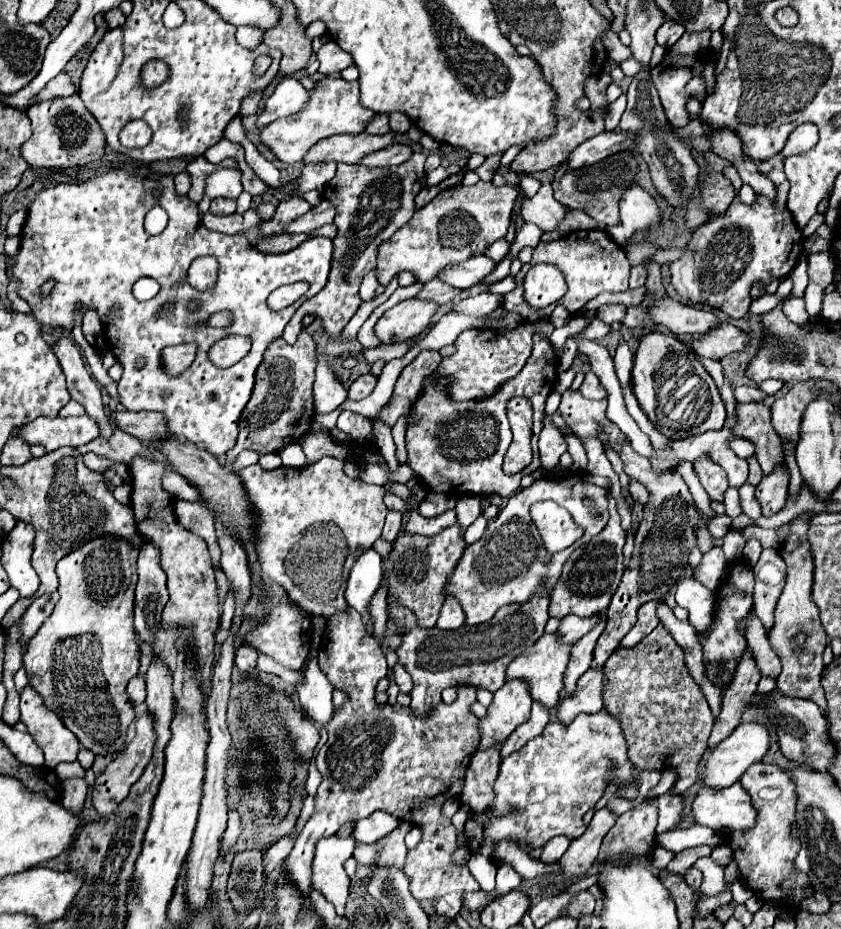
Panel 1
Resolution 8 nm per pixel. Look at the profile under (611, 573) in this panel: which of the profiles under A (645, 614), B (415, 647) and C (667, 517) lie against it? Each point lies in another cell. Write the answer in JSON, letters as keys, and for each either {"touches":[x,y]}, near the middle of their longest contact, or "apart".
{"A":"apart","B":{"touches":[548,605]},"C":{"touches":[610,600]}}

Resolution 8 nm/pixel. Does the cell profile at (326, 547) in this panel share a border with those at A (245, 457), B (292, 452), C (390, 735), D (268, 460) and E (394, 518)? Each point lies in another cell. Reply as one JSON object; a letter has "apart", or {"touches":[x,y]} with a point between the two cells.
{"A":{"touches":[245,466]},"B":{"touches":[294,466]},"C":{"touches":[337,612]},"D":{"touches":[267,469]},"E":{"touches":[384,522]}}

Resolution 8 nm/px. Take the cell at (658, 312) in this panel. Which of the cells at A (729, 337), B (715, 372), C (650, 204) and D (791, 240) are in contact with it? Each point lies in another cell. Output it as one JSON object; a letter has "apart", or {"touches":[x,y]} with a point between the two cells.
{"A":{"touches":[711,329]},"B":"apart","C":"apart","D":{"touches":[696,305]}}

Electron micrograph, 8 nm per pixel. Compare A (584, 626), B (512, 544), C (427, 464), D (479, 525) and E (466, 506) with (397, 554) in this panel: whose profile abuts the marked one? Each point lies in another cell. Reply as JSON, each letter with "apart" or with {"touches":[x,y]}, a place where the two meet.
{"A":"apart","B":{"touches":[452,571]},"C":"apart","D":{"touches":[464,540]},"E":{"touches":[459,528]}}

